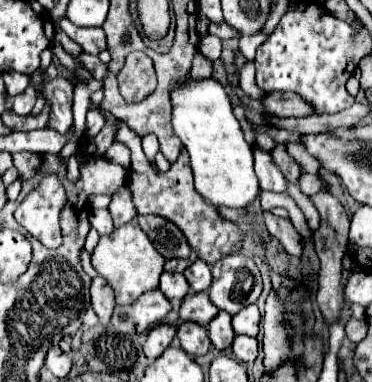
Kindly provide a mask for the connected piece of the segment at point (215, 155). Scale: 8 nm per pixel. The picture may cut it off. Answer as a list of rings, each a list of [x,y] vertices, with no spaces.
[[[214,79],[186,81],[184,87],[172,91],[174,111],[172,127],[190,153],[196,191],[214,207],[248,207],[260,193],[260,183],[254,173],[252,147],[244,139],[244,131],[232,113],[230,97]]]

